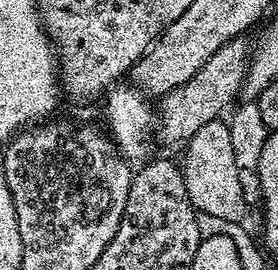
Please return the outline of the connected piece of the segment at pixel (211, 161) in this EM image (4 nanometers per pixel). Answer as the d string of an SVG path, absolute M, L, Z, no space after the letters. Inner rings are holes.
M221 119L205 123L204 127L201 127L196 135L186 142L184 151L181 168L189 199L196 212L242 224L247 219L245 217L249 204L244 199L241 182L239 182L228 124Z

